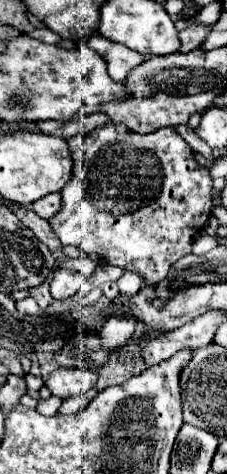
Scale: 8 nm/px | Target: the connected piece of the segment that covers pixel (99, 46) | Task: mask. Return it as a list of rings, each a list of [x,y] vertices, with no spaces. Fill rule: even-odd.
[[[92,36],[88,40],[88,46],[106,60],[108,74],[114,82],[126,82],[126,74],[130,72],[130,68],[136,68],[138,64],[142,64],[142,60],[146,60],[142,54],[132,52],[130,48],[110,42],[102,36]]]

